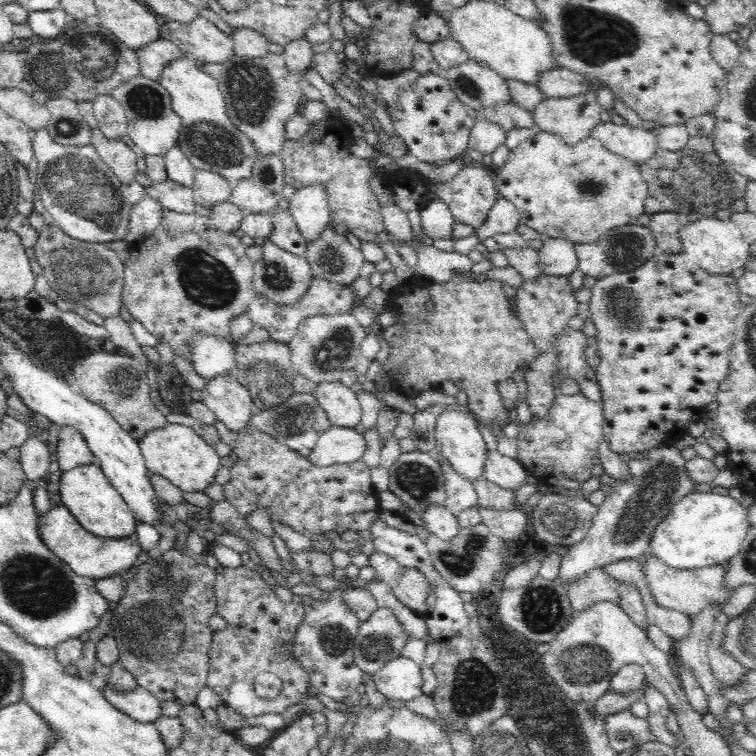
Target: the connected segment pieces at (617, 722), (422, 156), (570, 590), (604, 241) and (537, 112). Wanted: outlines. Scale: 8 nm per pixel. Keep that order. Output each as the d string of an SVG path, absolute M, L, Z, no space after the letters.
M630 709L622 710L606 718L606 735L610 747L620 753L638 744L653 741L647 718L635 716Z
M424 74L411 86L399 91L399 103L394 108L387 106L387 112L393 122L395 132L403 138L410 154L420 162L433 165L443 164L464 155L469 144L469 136L477 119L478 111L466 106L450 88L444 74Z
M594 568L584 575L578 576L578 580L570 582L566 590L574 610L582 612L584 608L590 608L596 602L613 602L619 604L619 582L610 576L604 569Z
M638 224L617 227L594 243L575 244L579 270L584 275L594 276L597 280L638 269L654 256L655 248L657 248L657 243L652 232L648 227L638 226Z
M596 90L568 98L544 98L532 110L534 124L542 131L559 134L566 144L578 144L601 123L602 106L596 98Z

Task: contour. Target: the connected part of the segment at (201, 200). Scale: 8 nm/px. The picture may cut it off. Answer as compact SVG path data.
M198 170L195 172L195 180L191 188L195 202L200 206L211 208L216 202L228 201L233 186L233 183L219 174Z

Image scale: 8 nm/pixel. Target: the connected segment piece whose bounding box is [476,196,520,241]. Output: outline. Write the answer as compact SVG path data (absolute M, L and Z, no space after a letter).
M499 196L492 208L488 211L488 218L482 227L476 230L476 235L480 241L487 238L494 238L498 234L509 234L516 232L520 225L518 209L512 201Z

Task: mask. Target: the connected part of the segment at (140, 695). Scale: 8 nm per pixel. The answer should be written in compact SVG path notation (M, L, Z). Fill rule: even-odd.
M106 685L103 688L104 697L118 711L130 716L140 723L154 724L156 719L162 715L162 701L148 692L140 685L134 687L131 691L116 691L112 685Z

